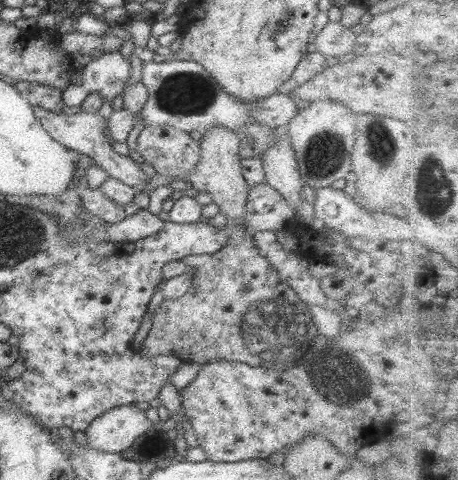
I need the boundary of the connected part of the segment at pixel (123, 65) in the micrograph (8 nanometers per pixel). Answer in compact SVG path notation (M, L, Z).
M119 51L101 54L97 59L89 61L80 71L81 82L63 89L63 104L65 107L81 105L85 96L92 91L99 92L103 102L113 101L124 89L130 75L129 65Z

